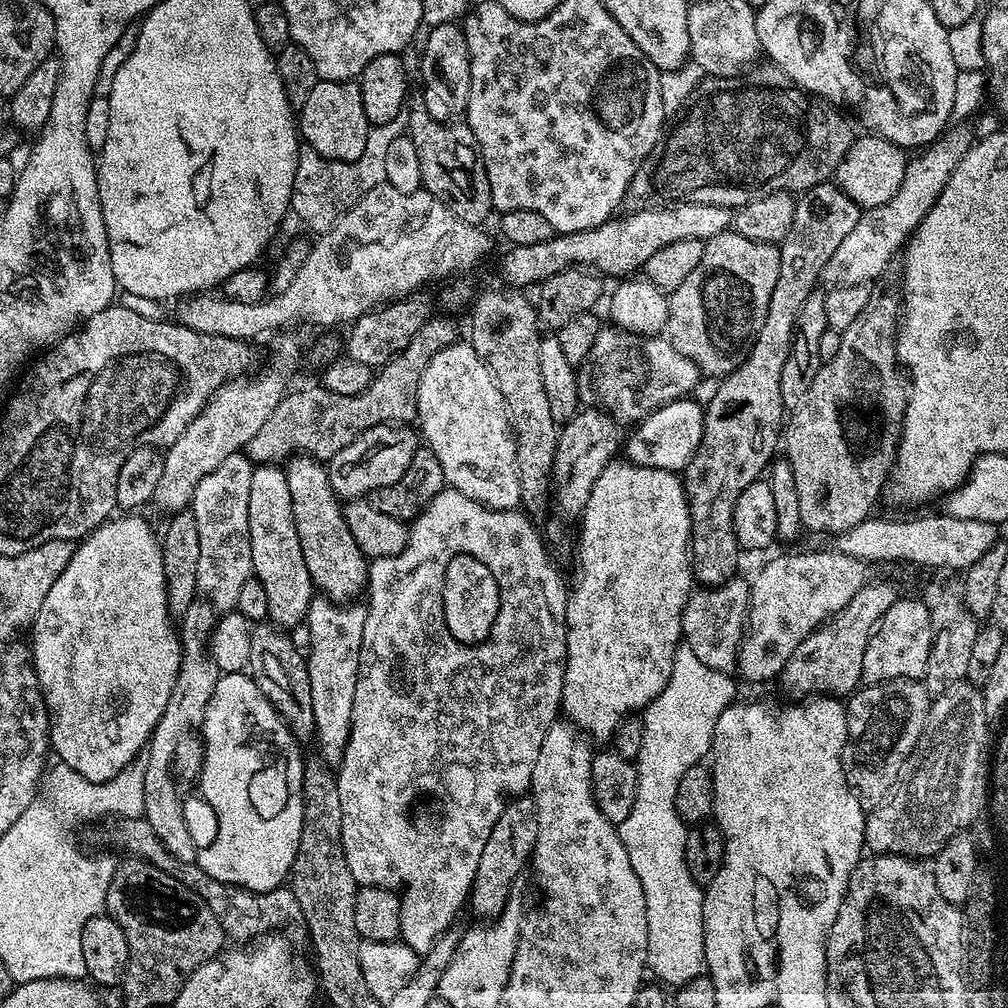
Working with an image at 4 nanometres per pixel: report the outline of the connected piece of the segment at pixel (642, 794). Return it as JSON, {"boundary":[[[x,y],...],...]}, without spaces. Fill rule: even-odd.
{"boundary":[[[681,643],[674,654],[674,666],[670,674],[670,682],[666,686],[666,690],[662,690],[662,694],[658,694],[658,698],[654,698],[654,702],[643,709],[642,719],[644,722],[644,741],[642,742],[642,750],[635,758],[636,773],[638,774],[638,794],[634,798],[634,810],[630,810],[630,814],[623,822],[618,825],[620,841],[622,846],[626,846],[628,857],[630,858],[630,866],[634,866],[634,874],[638,874],[638,880],[642,882],[642,890],[646,894],[646,924],[648,926],[648,963],[647,967],[657,976],[655,979],[660,980],[676,980],[675,982],[683,982],[685,980],[693,980],[695,976],[701,975],[702,972],[702,941],[704,939],[704,888],[694,882],[694,878],[690,878],[690,870],[686,870],[686,862],[684,861],[684,847],[686,846],[686,827],[683,818],[676,813],[674,806],[674,793],[678,791],[678,782],[682,779],[682,774],[686,774],[686,770],[692,764],[699,764],[712,751],[712,739],[714,738],[714,726],[718,722],[718,718],[722,714],[722,710],[726,710],[737,699],[736,684],[732,681],[733,677],[727,672],[719,672],[710,666],[706,666],[706,662],[702,662],[702,658],[698,658],[698,654],[694,654],[694,650],[690,650],[690,646]]]}

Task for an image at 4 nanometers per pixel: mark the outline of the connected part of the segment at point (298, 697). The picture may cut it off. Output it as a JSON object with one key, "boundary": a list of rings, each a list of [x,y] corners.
{"boundary":[[[256,626],[253,627],[250,638],[250,662],[247,671],[252,677],[252,681],[259,686],[262,694],[274,706],[277,714],[284,719],[284,724],[292,731],[297,741],[313,739],[316,736],[316,723],[314,722],[314,698],[310,698],[310,674],[308,673],[308,661],[305,653],[296,649],[296,644],[288,636],[287,631],[276,626]]]}

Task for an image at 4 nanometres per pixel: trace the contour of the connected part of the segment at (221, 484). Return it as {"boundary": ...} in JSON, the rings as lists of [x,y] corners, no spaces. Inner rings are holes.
{"boundary":[[[237,454],[226,458],[218,470],[206,474],[198,484],[198,490],[192,495],[190,511],[197,520],[199,539],[199,559],[197,574],[197,590],[203,599],[216,610],[217,613],[227,614],[235,609],[238,594],[242,585],[252,580],[252,555],[250,554],[250,482],[252,481],[253,463],[247,455]]]}

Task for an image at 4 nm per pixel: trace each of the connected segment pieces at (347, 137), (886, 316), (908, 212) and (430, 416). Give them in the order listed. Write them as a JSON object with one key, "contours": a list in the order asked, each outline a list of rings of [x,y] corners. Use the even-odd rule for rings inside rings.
{"contours":[[[[317,79],[306,106],[298,110],[298,132],[303,143],[322,158],[354,162],[361,158],[366,147],[370,125],[362,110],[362,94],[356,80]]],[[[888,284],[885,288],[869,291],[866,306],[862,306],[862,314],[858,314],[858,318],[854,318],[854,322],[850,322],[850,326],[846,326],[843,330],[841,338],[841,346],[838,354],[834,358],[823,361],[821,363],[818,374],[814,378],[814,382],[810,386],[810,390],[800,401],[798,407],[791,413],[790,419],[787,421],[786,427],[782,432],[782,448],[786,451],[786,458],[790,462],[790,466],[794,470],[794,483],[798,489],[798,506],[802,509],[802,522],[805,529],[812,532],[832,532],[831,534],[841,534],[849,532],[869,519],[873,515],[872,507],[876,504],[876,499],[881,499],[882,489],[887,485],[892,471],[892,465],[896,463],[896,447],[900,444],[900,432],[904,429],[904,411],[908,405],[910,395],[909,389],[900,381],[900,376],[896,373],[898,369],[898,361],[896,359],[896,329],[898,327],[898,317],[902,311],[902,292],[899,287],[896,288],[892,284]]],[[[955,124],[945,128],[939,138],[919,154],[913,155],[916,157],[908,160],[906,170],[902,174],[902,186],[898,186],[898,194],[894,194],[890,202],[861,211],[858,222],[854,222],[854,230],[846,234],[838,250],[830,254],[830,262],[826,262],[822,277],[825,285],[868,284],[887,270],[888,263],[895,256],[897,259],[898,253],[907,245],[922,218],[926,218],[928,211],[938,202],[942,190],[946,190],[946,182],[950,182],[954,166],[958,166],[958,162],[962,162],[962,158],[966,158],[972,148],[973,129]]],[[[472,343],[451,344],[430,358],[418,386],[416,414],[427,447],[438,454],[451,487],[487,508],[512,510],[519,505],[522,493],[508,402]]]]}

